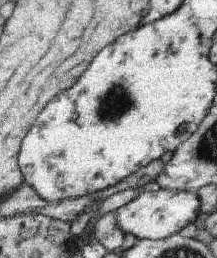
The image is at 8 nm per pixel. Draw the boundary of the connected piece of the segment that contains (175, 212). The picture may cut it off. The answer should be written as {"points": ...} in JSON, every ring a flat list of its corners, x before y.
{"points":[[154,188,135,196,131,202,117,208,117,224,124,234,139,239,157,240,177,236,177,232,193,222,199,213,199,196,196,192]]}

